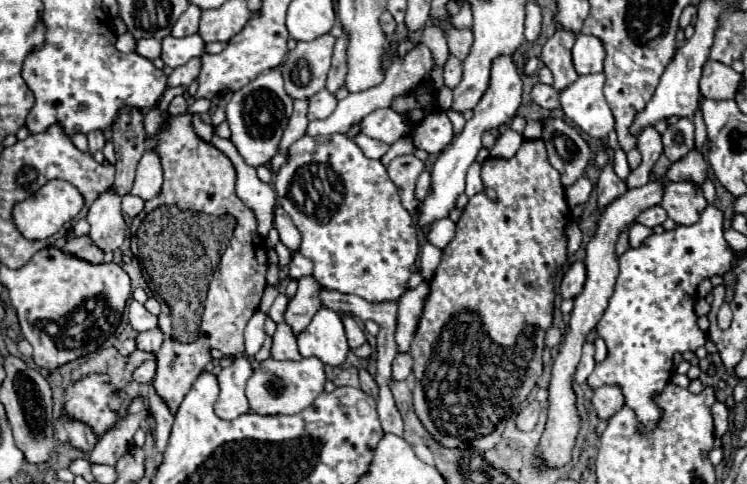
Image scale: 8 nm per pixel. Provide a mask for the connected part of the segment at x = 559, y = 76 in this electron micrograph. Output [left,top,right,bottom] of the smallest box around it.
[541,30,579,90]

